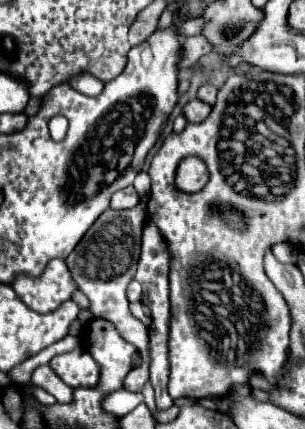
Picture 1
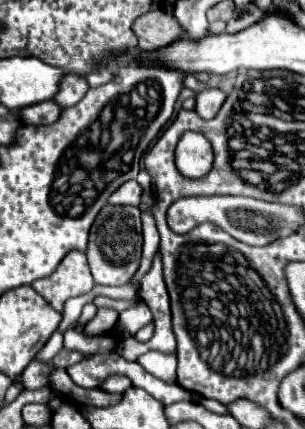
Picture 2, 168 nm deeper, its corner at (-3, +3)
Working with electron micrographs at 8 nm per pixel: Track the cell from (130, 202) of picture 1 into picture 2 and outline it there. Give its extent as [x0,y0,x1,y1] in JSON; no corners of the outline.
[109,180,143,206]

